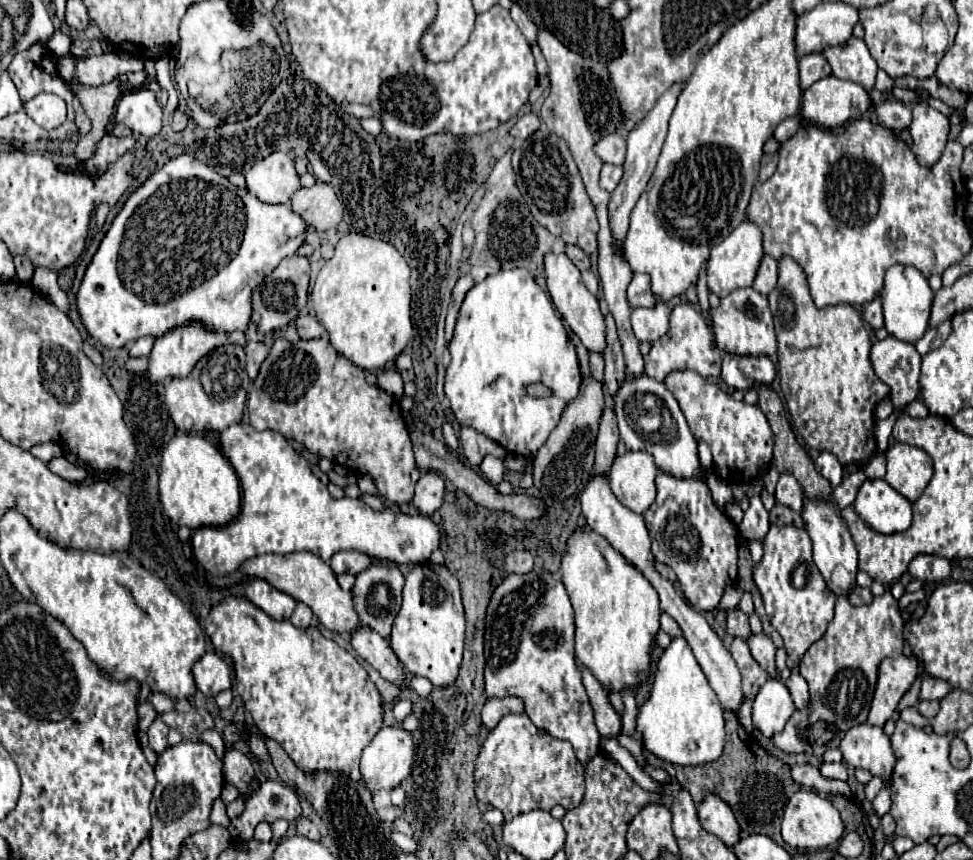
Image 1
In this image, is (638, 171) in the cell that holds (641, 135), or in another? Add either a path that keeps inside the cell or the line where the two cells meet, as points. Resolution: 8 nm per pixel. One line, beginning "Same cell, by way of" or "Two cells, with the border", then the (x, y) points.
Same cell, by way of (641, 153)

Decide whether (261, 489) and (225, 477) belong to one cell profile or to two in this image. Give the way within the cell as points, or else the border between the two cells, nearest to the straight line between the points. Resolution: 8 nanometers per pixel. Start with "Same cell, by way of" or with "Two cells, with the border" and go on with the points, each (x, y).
Two cells, with the border (197, 532), (202, 526), (216, 527), (228, 524), (228, 522), (231, 522), (239, 514), (239, 511), (241, 510), (240, 506), (243, 484)

